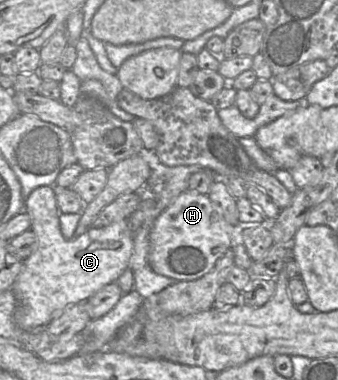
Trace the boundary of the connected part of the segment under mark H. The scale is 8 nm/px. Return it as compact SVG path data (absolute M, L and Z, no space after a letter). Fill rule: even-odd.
M188 189L155 219L149 234L149 264L157 274L177 282L198 279L231 248L233 227L207 194Z

